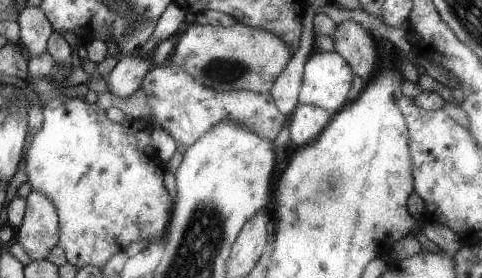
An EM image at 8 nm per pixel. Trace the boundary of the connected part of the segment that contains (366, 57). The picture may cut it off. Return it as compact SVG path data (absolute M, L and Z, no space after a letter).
M348 19L336 24L333 31L334 50L351 65L355 75L368 81L377 72L380 56L375 50L371 32L366 32L357 21Z

